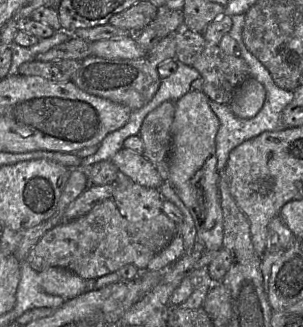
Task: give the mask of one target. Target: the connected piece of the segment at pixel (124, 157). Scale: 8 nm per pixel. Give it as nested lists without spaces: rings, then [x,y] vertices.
[[[124,147],[111,158],[111,162],[129,179],[145,187],[158,188],[163,182],[148,159]]]

